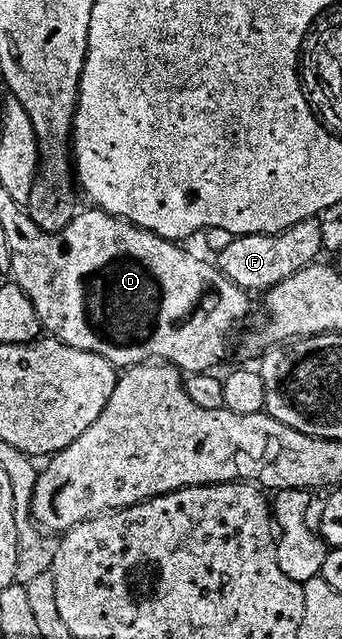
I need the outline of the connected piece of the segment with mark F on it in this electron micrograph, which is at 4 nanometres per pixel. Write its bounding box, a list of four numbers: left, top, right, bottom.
[218,217,323,291]

